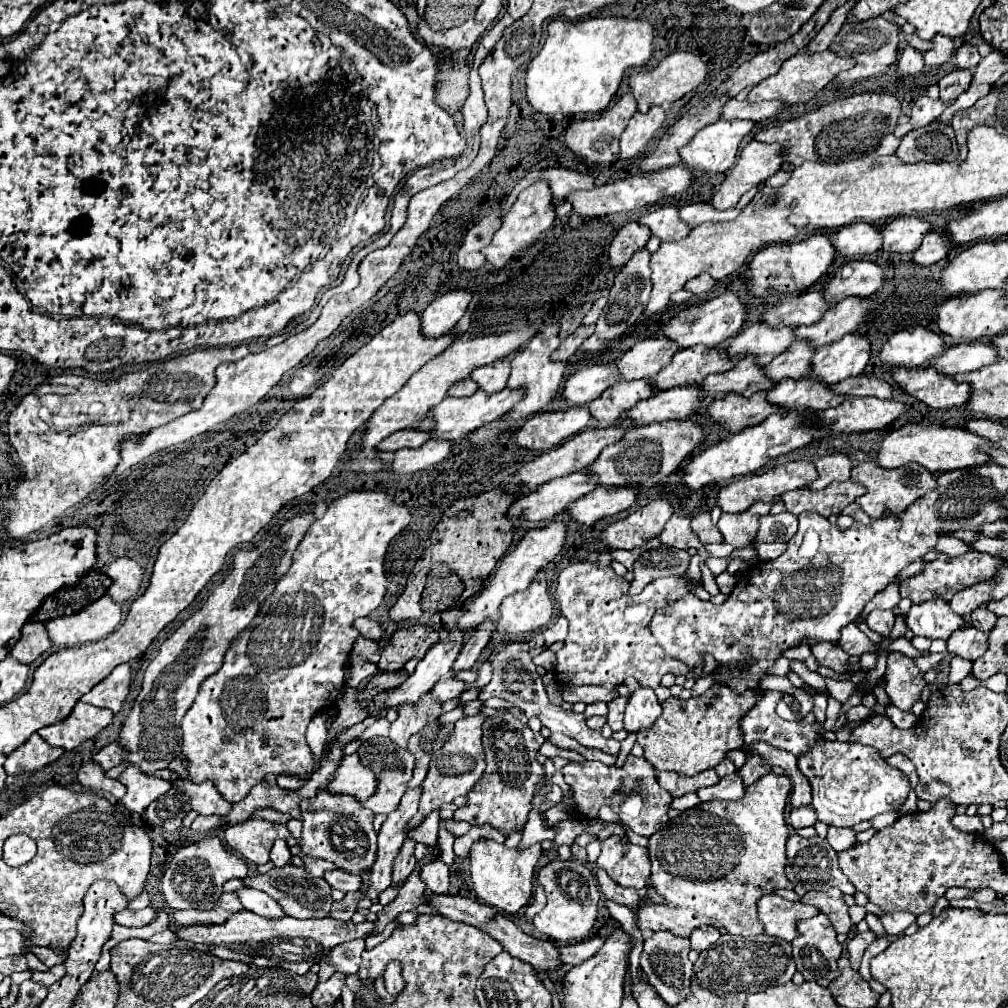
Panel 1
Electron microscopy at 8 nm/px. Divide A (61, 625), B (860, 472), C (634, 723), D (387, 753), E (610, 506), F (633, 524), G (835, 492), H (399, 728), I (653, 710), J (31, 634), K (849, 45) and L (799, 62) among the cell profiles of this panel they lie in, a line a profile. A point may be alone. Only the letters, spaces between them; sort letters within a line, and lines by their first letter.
A
B
C I
D
E
F
G
H
J
K
L

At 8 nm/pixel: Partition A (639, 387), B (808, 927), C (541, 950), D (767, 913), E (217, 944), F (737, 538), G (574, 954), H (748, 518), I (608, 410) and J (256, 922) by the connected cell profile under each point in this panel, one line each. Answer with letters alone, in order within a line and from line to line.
A I
B
C
D
E J
F H
G

